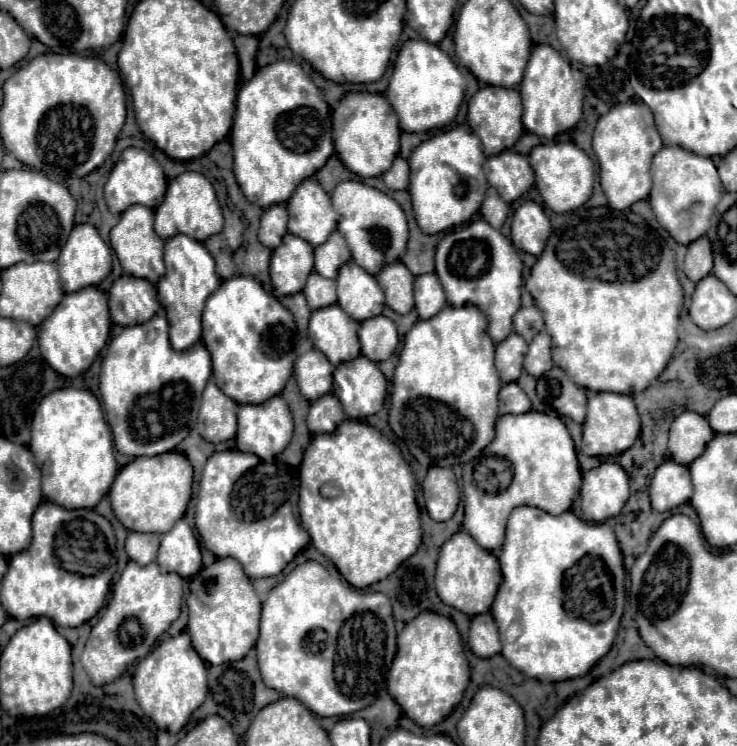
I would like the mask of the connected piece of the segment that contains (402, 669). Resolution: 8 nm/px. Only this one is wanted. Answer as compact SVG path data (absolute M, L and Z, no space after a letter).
M421 612L397 636L397 654L387 676L387 690L415 724L433 728L461 702L469 676L469 662L453 620L437 612Z

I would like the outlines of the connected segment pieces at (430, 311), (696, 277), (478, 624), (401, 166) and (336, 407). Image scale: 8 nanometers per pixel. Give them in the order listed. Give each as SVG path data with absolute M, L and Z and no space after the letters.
M423 274L415 278L415 308L419 318L431 318L445 308L445 292L435 274Z
M707 236L699 238L697 242L689 244L685 262L683 262L683 274L691 282L699 282L713 270L713 254L711 254L711 244Z
M479 614L471 620L469 630L469 648L479 658L491 658L501 652L501 640L497 632L497 624L491 614Z
M397 156L393 166L383 174L387 188L391 190L405 190L409 186L409 164L405 158Z
M325 394L311 404L307 416L307 428L311 430L311 434L331 434L343 420L345 414L341 402L333 394Z

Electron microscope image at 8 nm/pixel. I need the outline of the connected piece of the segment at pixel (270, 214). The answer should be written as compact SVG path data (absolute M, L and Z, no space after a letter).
M283 204L269 206L269 210L265 210L265 214L261 218L259 242L263 246L269 246L271 250L275 250L281 244L281 238L285 234L287 234L287 214L285 214L285 206Z

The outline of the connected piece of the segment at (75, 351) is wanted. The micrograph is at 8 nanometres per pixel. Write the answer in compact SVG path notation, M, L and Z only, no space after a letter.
M89 286L79 292L65 294L57 310L53 310L53 314L39 326L41 356L61 376L67 376L67 378L79 376L91 368L93 360L107 344L109 330L111 330L109 306L107 306L107 296L101 290L97 290L95 286Z

